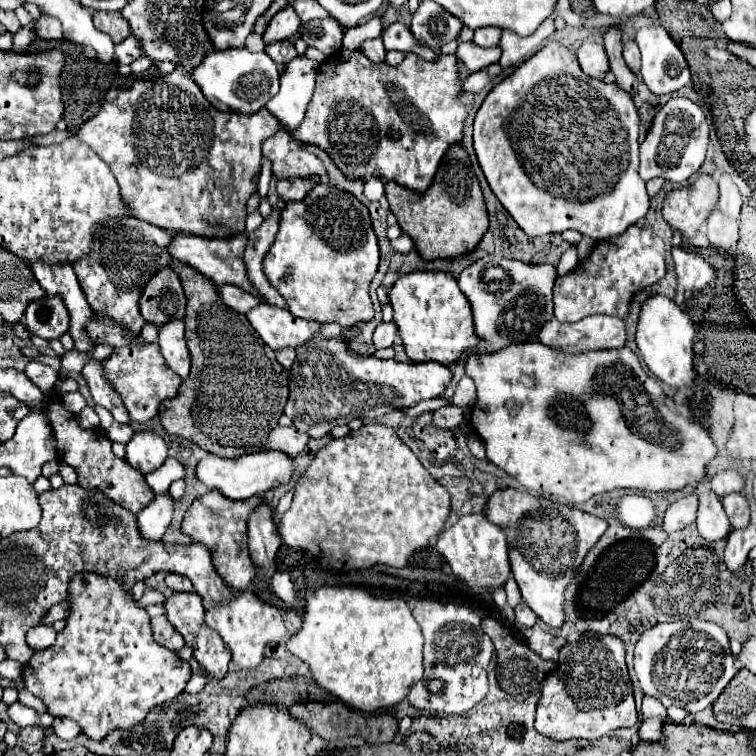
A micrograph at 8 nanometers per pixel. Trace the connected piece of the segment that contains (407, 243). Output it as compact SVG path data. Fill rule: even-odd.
M401 234L397 240L391 240L391 246L393 246L397 252L407 254L415 244L413 244L413 240L411 240L407 234Z

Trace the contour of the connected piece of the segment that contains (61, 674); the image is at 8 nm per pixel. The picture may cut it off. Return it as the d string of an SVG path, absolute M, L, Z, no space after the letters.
M75 574L75 578L71 578L67 602L69 614L65 618L65 628L57 634L55 646L35 652L23 668L25 688L45 702L51 716L73 718L89 738L101 740L109 730L129 730L141 722L151 708L183 692L191 676L189 664L181 662L175 652L153 640L147 610L137 604L131 590L125 590L121 582L103 578L103 574Z

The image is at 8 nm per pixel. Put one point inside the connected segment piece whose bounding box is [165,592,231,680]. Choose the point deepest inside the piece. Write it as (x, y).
(184, 609)

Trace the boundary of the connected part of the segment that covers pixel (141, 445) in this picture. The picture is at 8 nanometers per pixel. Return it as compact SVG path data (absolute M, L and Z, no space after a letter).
M139 430L129 440L125 458L133 468L137 468L139 472L147 474L147 472L157 470L165 462L167 444L153 430Z

